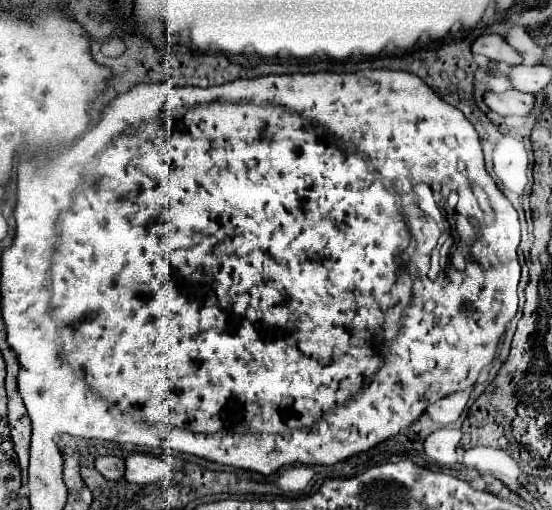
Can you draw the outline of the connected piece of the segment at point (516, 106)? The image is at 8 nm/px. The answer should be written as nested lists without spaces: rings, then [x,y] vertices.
[[[518,90],[510,92],[486,92],[484,102],[490,110],[494,110],[500,116],[528,116],[534,110],[536,96],[534,94],[524,94]]]

